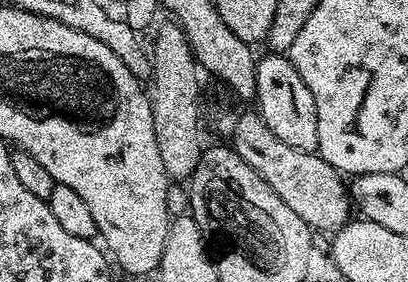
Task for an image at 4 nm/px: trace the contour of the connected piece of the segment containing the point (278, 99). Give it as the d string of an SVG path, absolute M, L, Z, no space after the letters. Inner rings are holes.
M267 55L258 58L257 91L254 104L263 117L263 122L281 139L289 143L289 147L297 147L297 151L316 152L319 148L317 139L317 107L313 103L313 95L309 95L309 87L305 87L305 79L297 75L297 67L293 67L290 56Z

